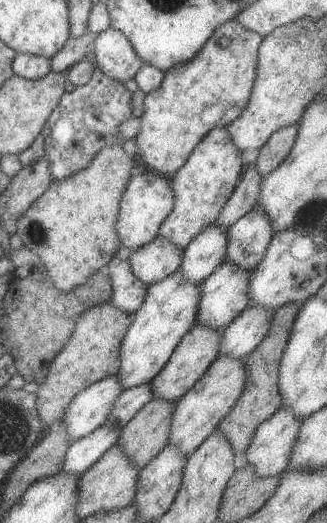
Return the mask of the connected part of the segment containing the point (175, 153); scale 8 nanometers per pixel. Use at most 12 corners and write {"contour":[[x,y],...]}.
{"contour":[[236,18],[146,94],[137,160],[168,178],[248,107],[263,36]]}

